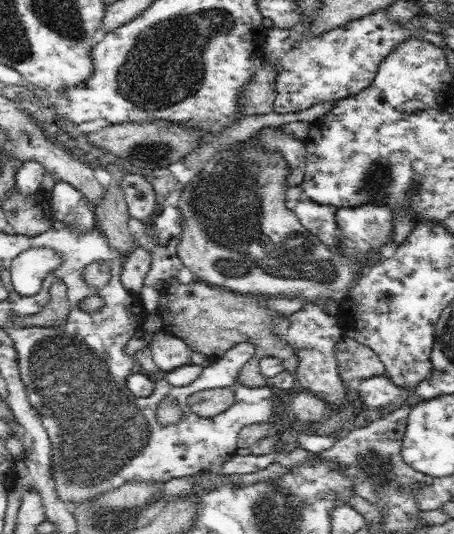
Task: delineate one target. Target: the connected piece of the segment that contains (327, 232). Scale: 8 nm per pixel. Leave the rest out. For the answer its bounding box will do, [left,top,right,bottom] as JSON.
[293,199,338,249]

